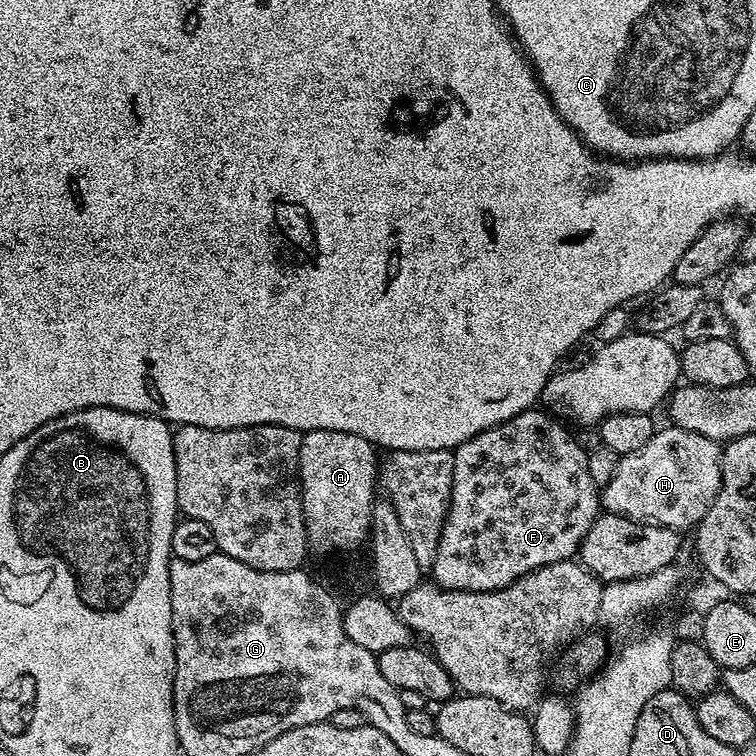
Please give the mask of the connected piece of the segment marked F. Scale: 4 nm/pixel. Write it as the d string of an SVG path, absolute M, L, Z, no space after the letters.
M529 410L510 418L505 424L494 426L490 430L482 430L482 434L474 434L466 442L462 442L452 452L454 458L454 474L452 475L452 493L448 499L448 513L442 526L442 534L438 538L438 550L430 569L431 579L441 588L450 590L466 590L467 592L493 592L499 588L510 586L518 578L531 572L537 572L542 566L550 566L554 562L573 559L579 553L580 543L586 538L592 523L602 511L602 496L594 478L588 473L588 452L566 429L555 415L547 411Z

